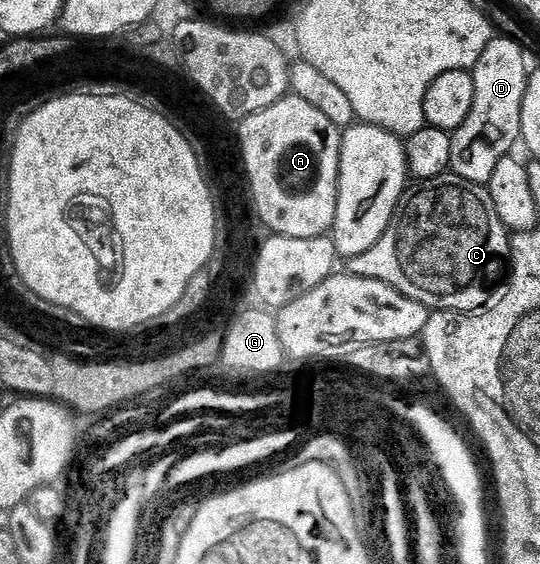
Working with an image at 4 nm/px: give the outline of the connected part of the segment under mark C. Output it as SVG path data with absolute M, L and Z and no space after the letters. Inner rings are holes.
M463 178L446 181L427 185L427 190L407 189L402 195L398 213L390 221L384 236L380 236L380 240L376 240L376 244L368 248L368 252L349 259L348 270L360 278L375 278L396 288L401 294L408 296L408 300L416 300L431 312L478 312L495 301L499 293L498 281L501 278L503 281L511 269L511 235L500 220L496 204L485 185L466 182Z

